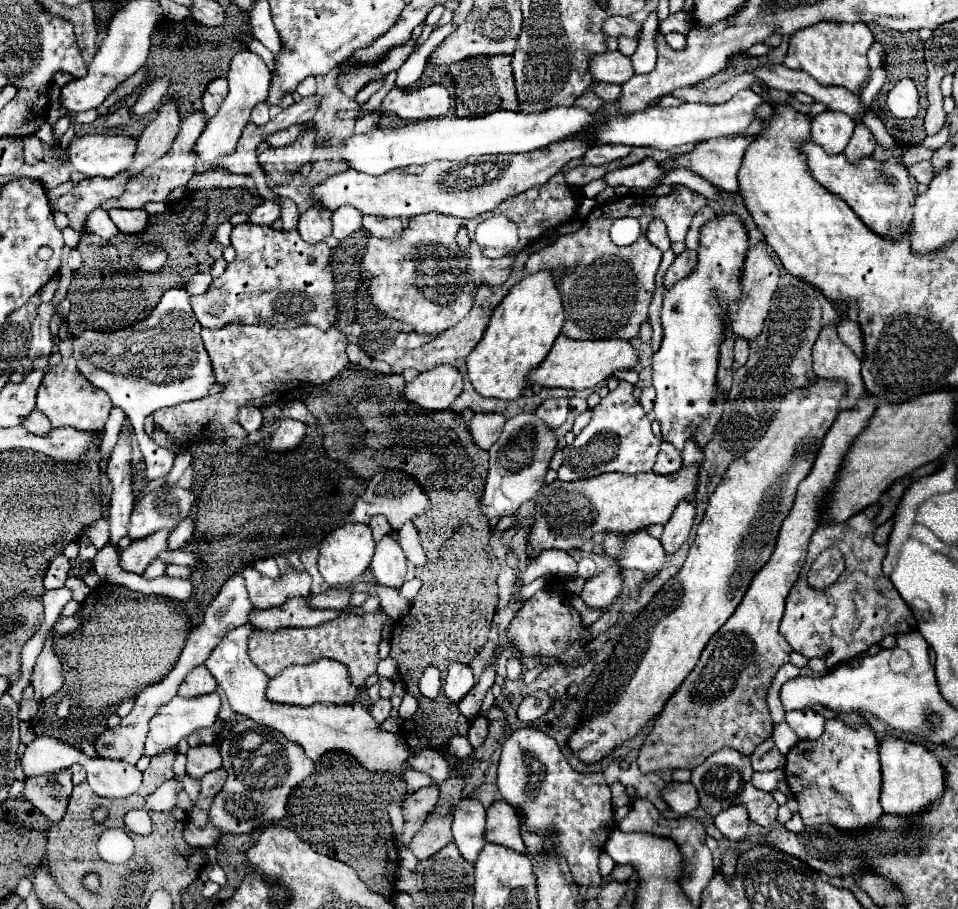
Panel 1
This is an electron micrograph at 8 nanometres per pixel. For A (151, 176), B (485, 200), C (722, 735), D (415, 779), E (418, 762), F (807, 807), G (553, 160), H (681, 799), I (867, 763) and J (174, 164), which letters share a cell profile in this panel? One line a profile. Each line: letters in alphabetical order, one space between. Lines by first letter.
A J
B G
C
D
E
F I
H

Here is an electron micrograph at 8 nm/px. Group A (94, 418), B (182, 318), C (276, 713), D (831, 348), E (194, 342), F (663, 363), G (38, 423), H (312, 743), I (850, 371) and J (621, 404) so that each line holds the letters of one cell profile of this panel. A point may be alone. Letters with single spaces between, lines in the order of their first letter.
A
B E
C H
D I
F
G
J

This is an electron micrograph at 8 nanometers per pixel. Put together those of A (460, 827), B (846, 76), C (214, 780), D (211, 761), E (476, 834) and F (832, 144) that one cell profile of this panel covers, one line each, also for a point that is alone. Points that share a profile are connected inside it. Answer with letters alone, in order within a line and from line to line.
A E
B
C
D
F

